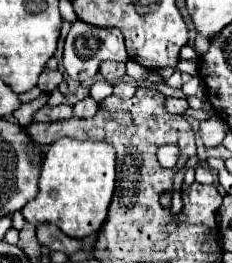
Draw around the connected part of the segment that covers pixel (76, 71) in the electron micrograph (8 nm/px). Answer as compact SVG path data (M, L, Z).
M76 21L64 45L64 67L74 81L92 79L102 61L128 61L124 37L118 29L102 29Z

